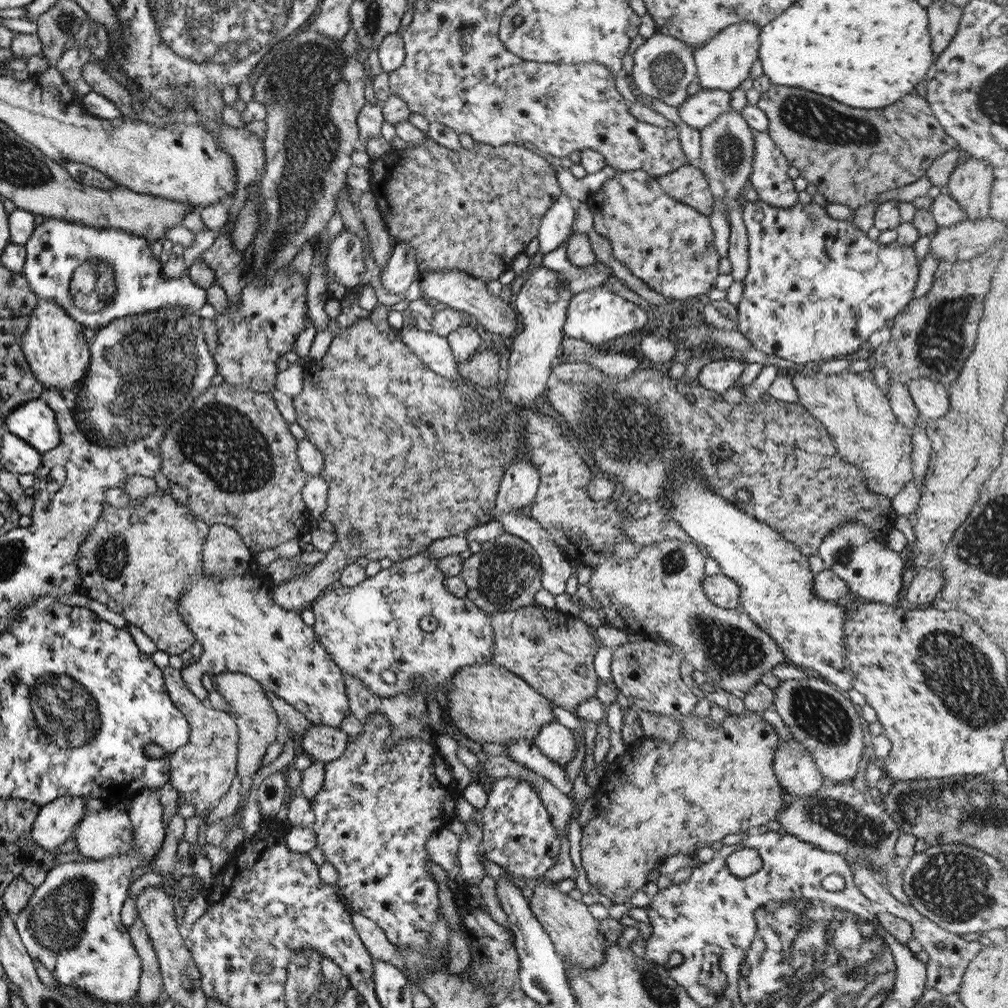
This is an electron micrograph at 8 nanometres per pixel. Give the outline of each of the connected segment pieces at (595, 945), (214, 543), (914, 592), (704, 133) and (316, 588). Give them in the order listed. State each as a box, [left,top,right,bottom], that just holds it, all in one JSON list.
[[528,880,623,968],[202,525,253,576],[904,569,944,607],[695,107,753,281],[270,303,628,611]]

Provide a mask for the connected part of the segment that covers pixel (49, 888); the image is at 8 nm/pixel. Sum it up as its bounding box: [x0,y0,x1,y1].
[13,789,163,1002]

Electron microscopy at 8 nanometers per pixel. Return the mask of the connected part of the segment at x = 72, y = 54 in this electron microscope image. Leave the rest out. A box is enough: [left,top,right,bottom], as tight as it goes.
[55,48,91,96]

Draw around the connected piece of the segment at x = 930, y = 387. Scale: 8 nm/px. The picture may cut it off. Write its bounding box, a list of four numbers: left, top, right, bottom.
[906,378,949,419]

